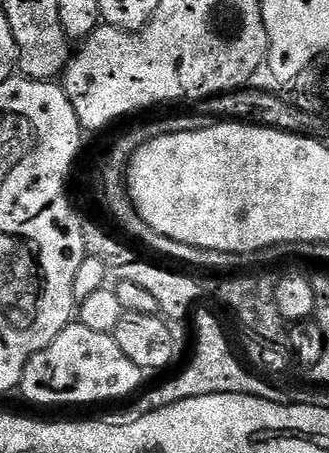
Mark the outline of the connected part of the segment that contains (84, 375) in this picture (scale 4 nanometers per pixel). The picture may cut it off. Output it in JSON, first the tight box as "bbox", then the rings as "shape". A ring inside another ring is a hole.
{"bbox":[18,320,145,406],"shape":[[[73,320],[58,332],[58,336],[54,336],[54,340],[50,340],[50,344],[46,344],[46,348],[42,348],[42,352],[34,355],[30,364],[26,364],[18,390],[24,393],[26,401],[36,406],[88,406],[91,402],[108,402],[111,398],[131,399],[145,385],[144,378],[145,371],[140,370],[134,360],[128,359],[122,348],[118,348],[113,335],[94,332],[86,328],[86,324]]]}

